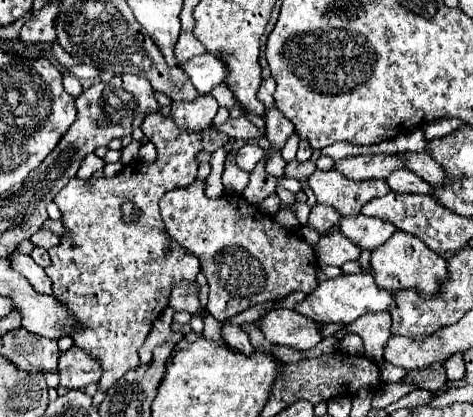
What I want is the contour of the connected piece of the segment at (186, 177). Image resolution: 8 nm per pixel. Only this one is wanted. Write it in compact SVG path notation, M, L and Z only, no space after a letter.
M158 112L146 116L142 132L144 136L150 138L150 142L156 144L158 150L156 162L144 164L136 160L124 166L116 178L112 180L98 178L92 186L88 186L88 180L84 182L72 178L54 198L56 206L62 212L62 224L66 228L66 234L60 236L60 244L56 248L48 250L52 264L44 270L52 280L54 296L66 302L66 306L80 320L86 320L86 332L74 336L74 342L76 346L84 348L86 352L102 360L104 372L98 384L98 390L102 392L108 392L126 372L136 370L140 366L138 350L144 344L146 336L150 334L154 320L170 306L172 288L182 280L194 282L196 274L200 272L200 262L196 260L196 256L178 246L178 242L170 240L170 234L162 224L158 202L166 192L176 190L180 186L188 186L196 180L198 172L196 154L200 152L202 136L198 132L178 132L174 120Z

